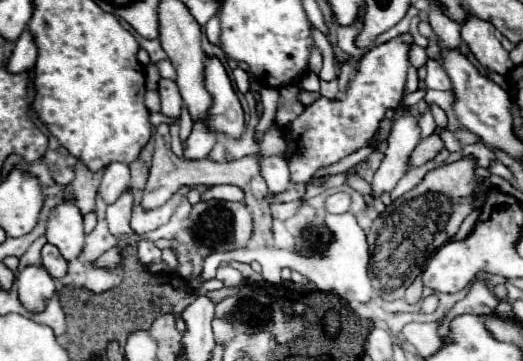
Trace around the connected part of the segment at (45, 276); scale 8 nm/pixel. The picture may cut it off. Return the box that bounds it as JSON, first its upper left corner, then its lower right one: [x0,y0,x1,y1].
[18,265,54,311]

